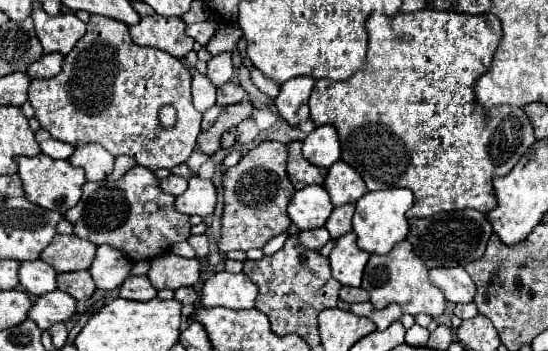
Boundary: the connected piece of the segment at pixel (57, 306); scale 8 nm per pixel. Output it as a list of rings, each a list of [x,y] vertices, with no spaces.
[[[56,289],[56,291],[36,297],[36,301],[32,303],[28,311],[28,319],[32,319],[40,329],[46,331],[54,323],[68,321],[74,309],[76,309],[76,301],[70,295],[66,295],[64,291]]]

